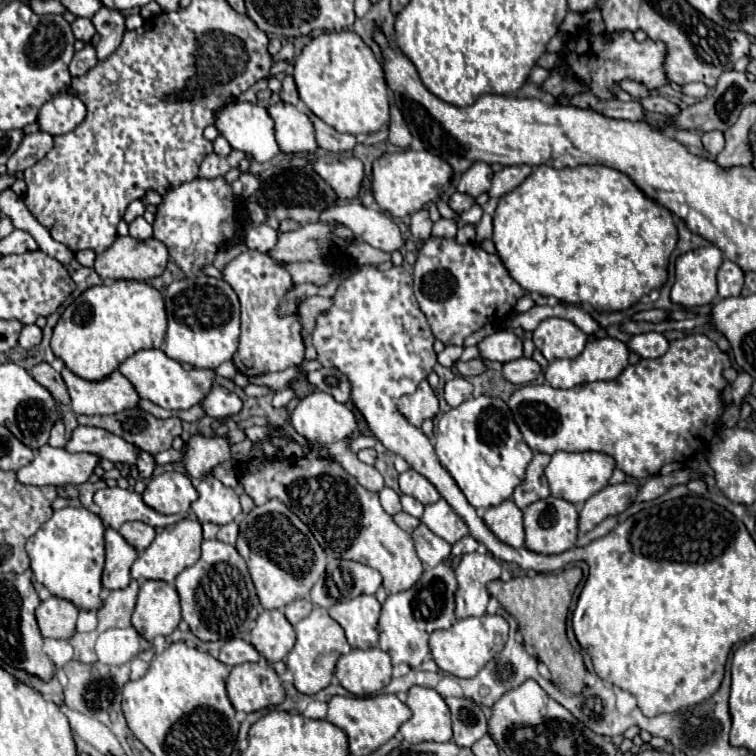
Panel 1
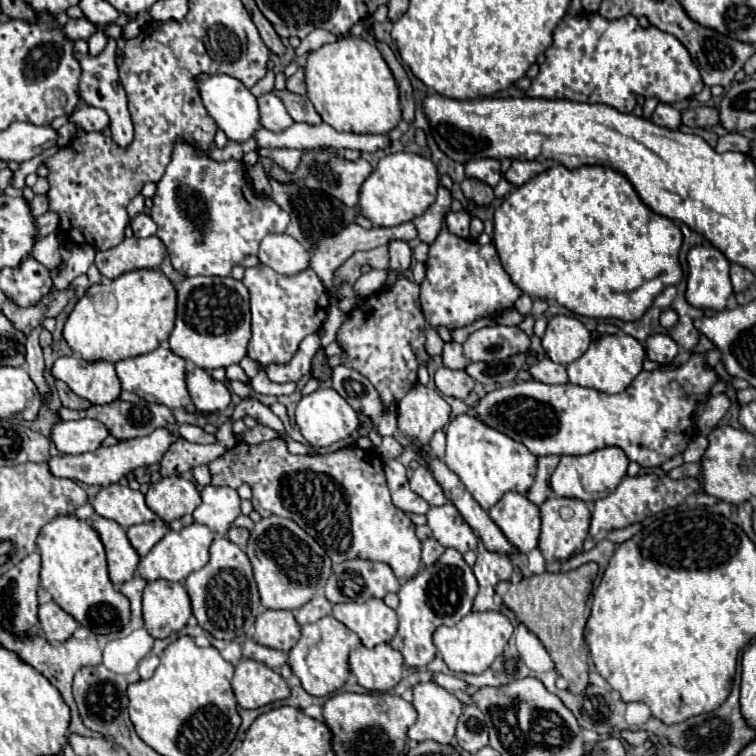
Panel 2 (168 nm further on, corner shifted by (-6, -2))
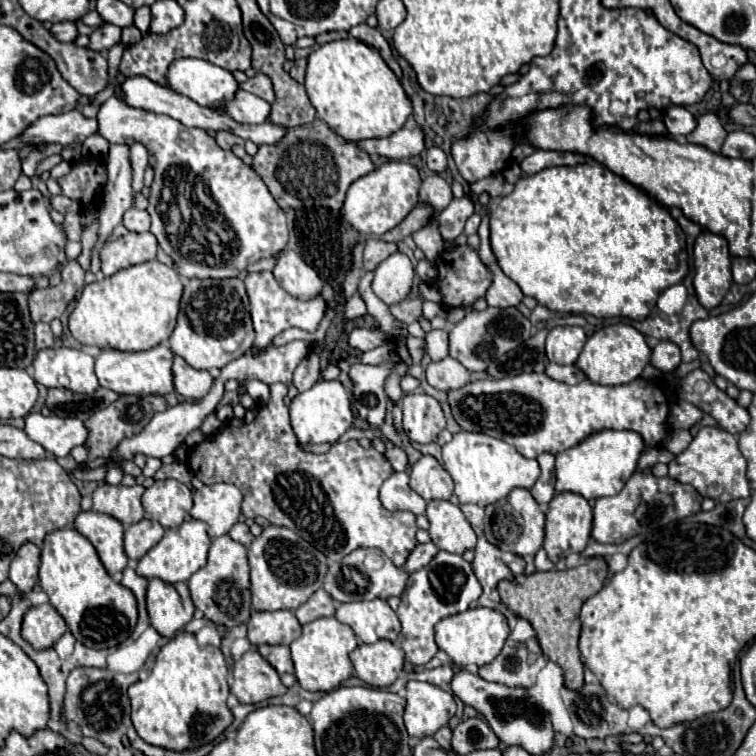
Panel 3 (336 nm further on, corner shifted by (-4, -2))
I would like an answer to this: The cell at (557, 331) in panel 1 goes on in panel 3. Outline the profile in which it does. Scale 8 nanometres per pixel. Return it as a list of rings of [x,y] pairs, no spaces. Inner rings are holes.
[[[554,327],[546,339],[546,355],[558,365],[574,365],[584,343],[586,333],[582,327]]]

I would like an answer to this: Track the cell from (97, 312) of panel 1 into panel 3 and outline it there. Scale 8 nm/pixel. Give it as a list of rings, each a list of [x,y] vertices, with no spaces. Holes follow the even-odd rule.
[[[148,261],[138,263],[118,273],[94,281],[84,287],[74,311],[70,313],[70,331],[82,345],[96,345],[100,349],[144,351],[166,341],[174,327],[180,309],[182,283],[176,269]]]

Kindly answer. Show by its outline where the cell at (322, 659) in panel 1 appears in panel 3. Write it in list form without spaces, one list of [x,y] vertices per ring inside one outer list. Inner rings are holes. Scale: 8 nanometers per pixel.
[[[320,617],[312,623],[302,625],[302,634],[290,643],[292,659],[296,667],[296,677],[300,687],[306,691],[332,691],[346,681],[354,667],[350,661],[350,653],[356,649],[358,639],[350,627],[344,627],[336,617]]]

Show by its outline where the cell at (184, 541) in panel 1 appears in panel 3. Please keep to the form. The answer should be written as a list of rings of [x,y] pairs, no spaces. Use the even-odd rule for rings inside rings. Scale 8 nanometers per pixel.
[[[186,521],[178,529],[168,529],[164,537],[138,561],[136,573],[152,579],[158,577],[166,583],[178,583],[178,581],[188,581],[192,573],[196,573],[200,567],[206,563],[206,555],[210,549],[210,537],[208,537],[208,525],[204,521]]]

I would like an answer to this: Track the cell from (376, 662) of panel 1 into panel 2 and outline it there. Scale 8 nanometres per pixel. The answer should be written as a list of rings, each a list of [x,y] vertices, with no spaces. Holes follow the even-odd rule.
[[[380,643],[374,649],[358,647],[350,653],[350,673],[356,675],[358,685],[366,691],[390,691],[402,679],[404,659],[388,643]]]

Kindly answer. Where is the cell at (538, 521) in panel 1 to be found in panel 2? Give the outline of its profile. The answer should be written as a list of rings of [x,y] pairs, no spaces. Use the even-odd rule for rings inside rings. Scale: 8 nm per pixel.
[[[546,499],[546,503],[540,505],[540,519],[542,519],[542,533],[538,541],[538,549],[542,551],[544,559],[548,563],[552,561],[566,561],[574,553],[582,551],[582,543],[588,535],[590,525],[590,511],[588,505],[580,499]]]

